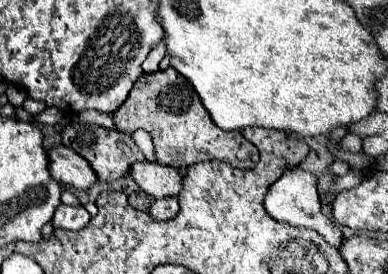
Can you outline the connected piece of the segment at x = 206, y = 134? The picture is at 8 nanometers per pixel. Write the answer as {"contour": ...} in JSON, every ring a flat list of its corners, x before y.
{"contour":[[175,68,143,74,137,84,133,84,133,92,129,92,125,104,113,112,113,122,117,130,125,134,133,134,137,128,147,130,155,146,155,158,165,166,187,168,197,162,221,160,245,170,255,168,259,162,257,148,245,140,241,132,225,132,213,124,193,86]]}

